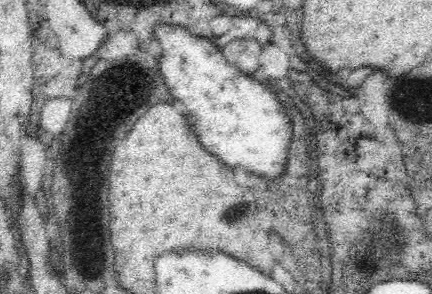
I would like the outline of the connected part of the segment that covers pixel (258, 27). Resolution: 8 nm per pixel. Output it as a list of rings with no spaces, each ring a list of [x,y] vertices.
[[[238,16],[238,20],[229,22],[226,32],[219,33],[212,41],[222,50],[234,39],[254,39],[261,45],[274,41],[268,25],[260,22],[258,18],[250,18],[250,16],[242,16],[242,18]]]

